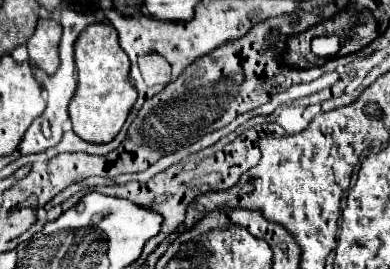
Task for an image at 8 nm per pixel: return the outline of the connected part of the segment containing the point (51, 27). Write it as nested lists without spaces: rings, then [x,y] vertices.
[[[38,19],[36,31],[26,43],[30,61],[44,69],[48,75],[54,75],[60,59],[58,59],[58,43],[62,37],[62,27],[54,19]]]

